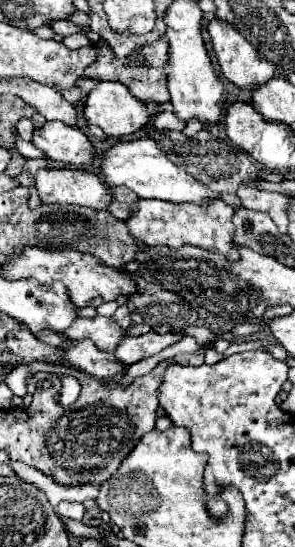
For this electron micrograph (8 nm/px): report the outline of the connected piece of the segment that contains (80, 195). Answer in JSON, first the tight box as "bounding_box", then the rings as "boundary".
{"bounding_box":[36,168,110,210],"boundary":[[[42,168],[36,174],[36,190],[42,200],[42,204],[76,204],[76,206],[88,206],[94,210],[108,210],[110,204],[110,188],[102,184],[102,178],[86,172],[86,170],[72,170],[72,168]]]}

